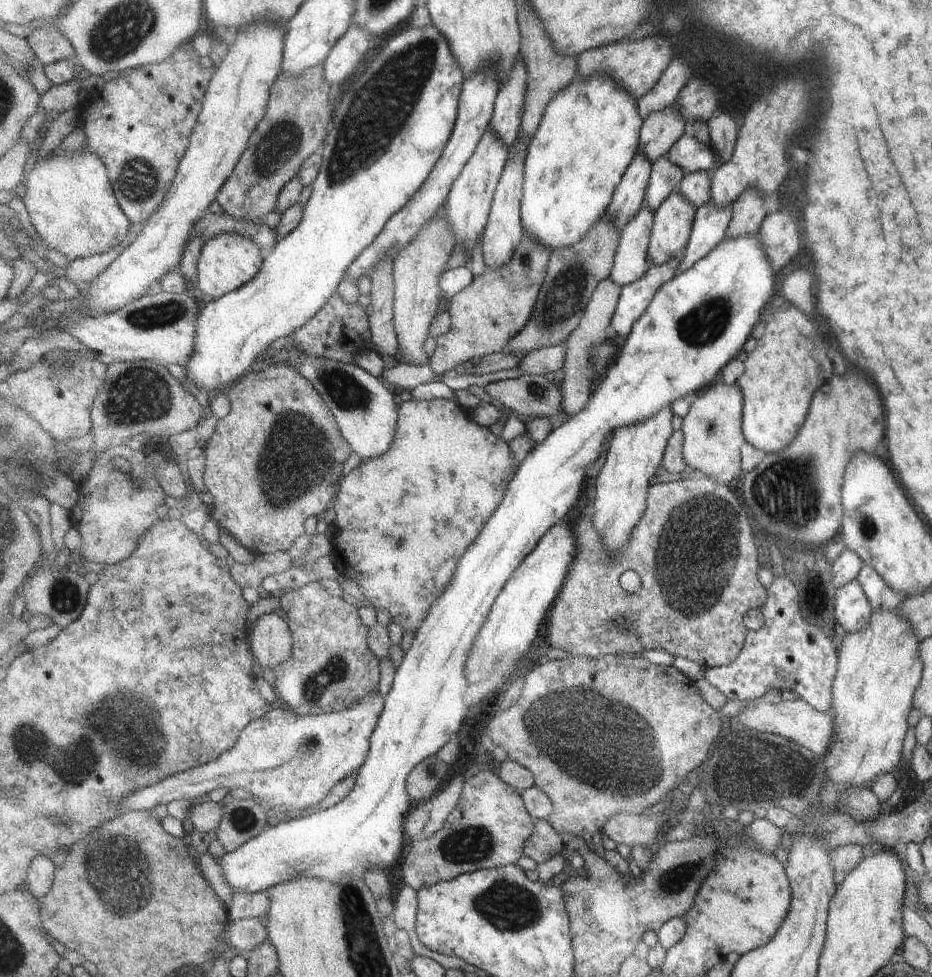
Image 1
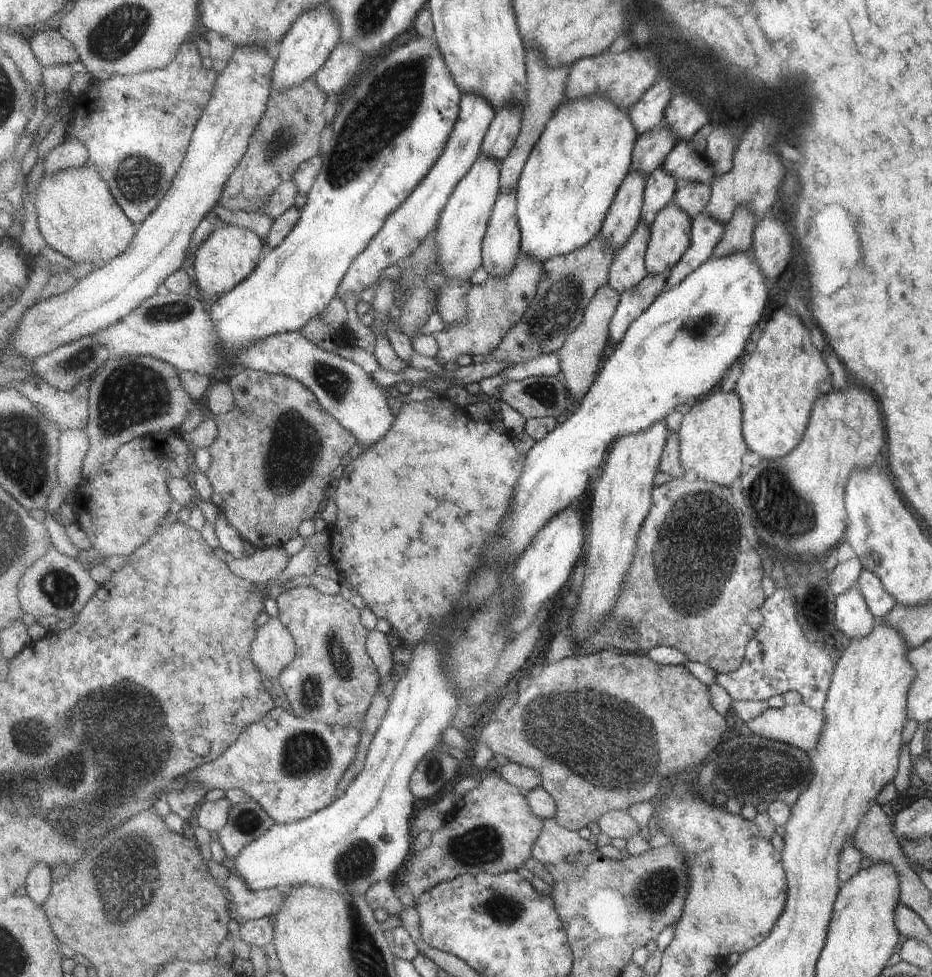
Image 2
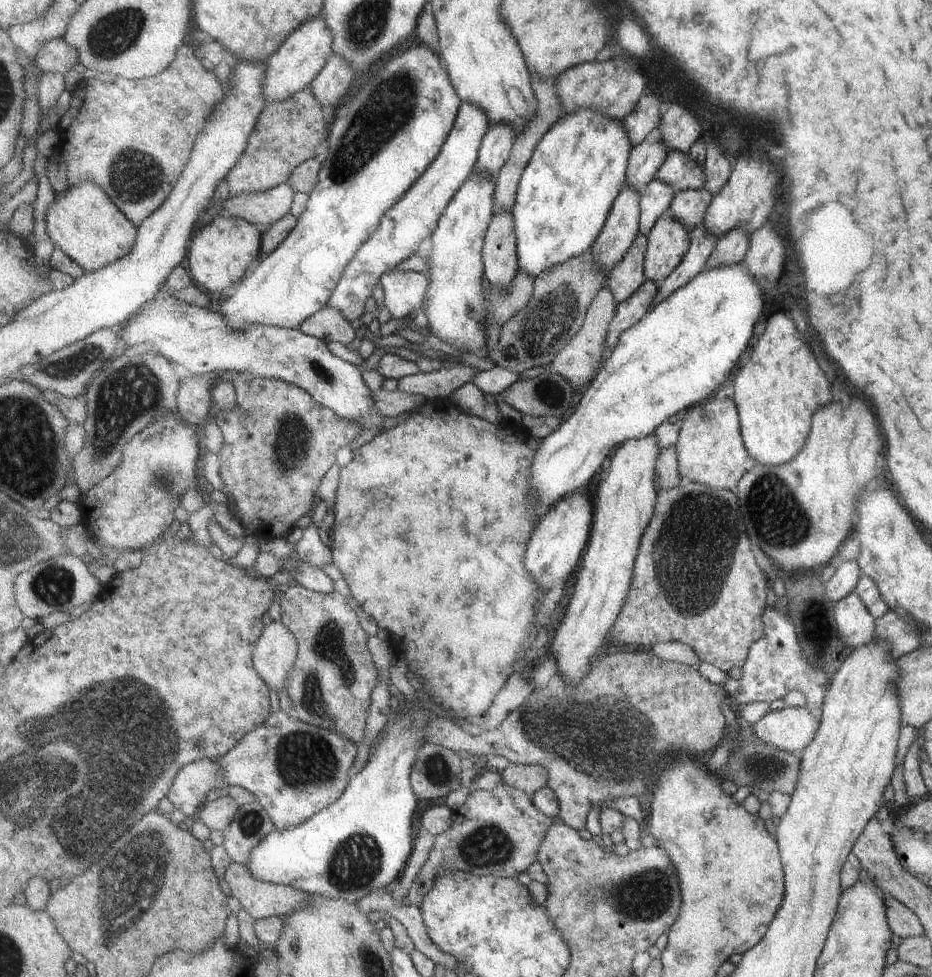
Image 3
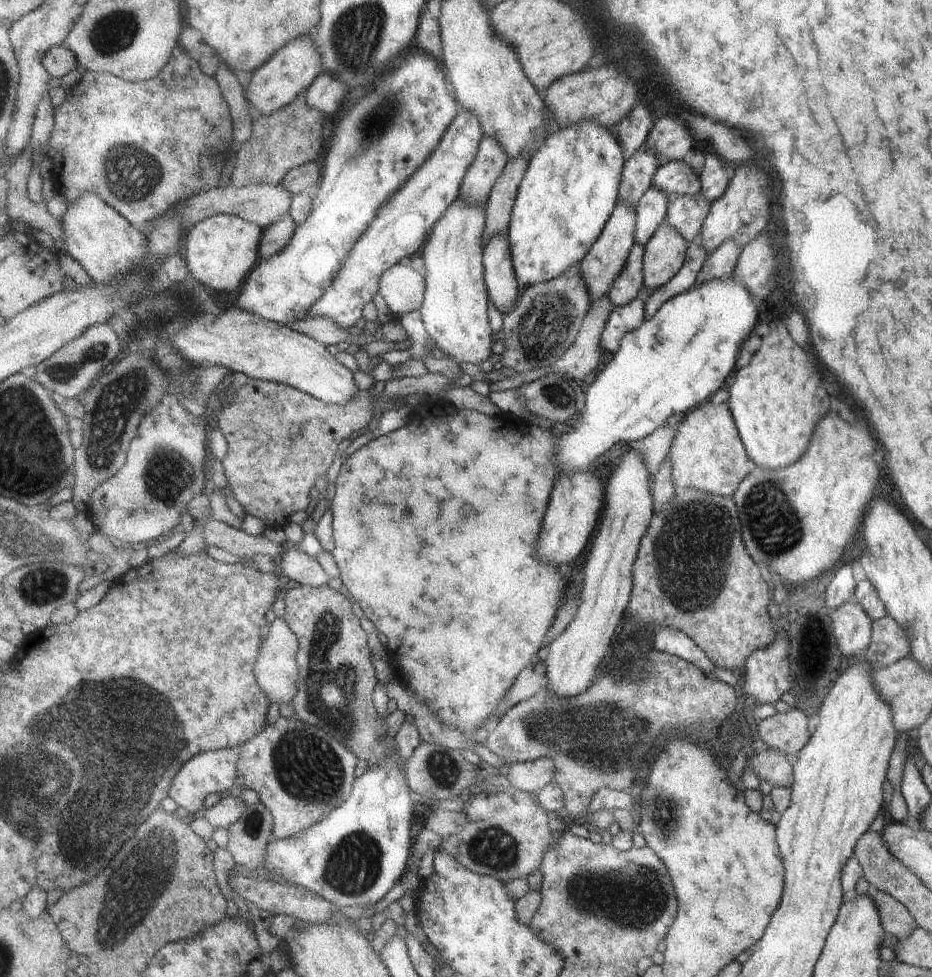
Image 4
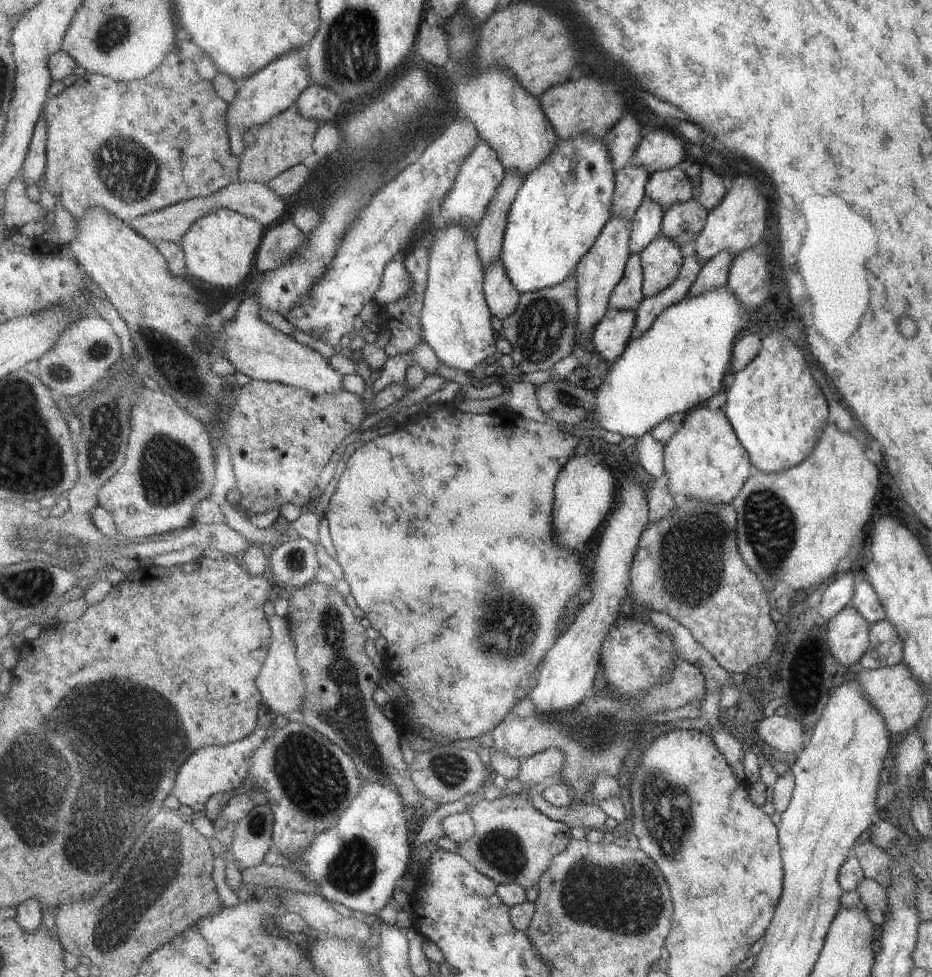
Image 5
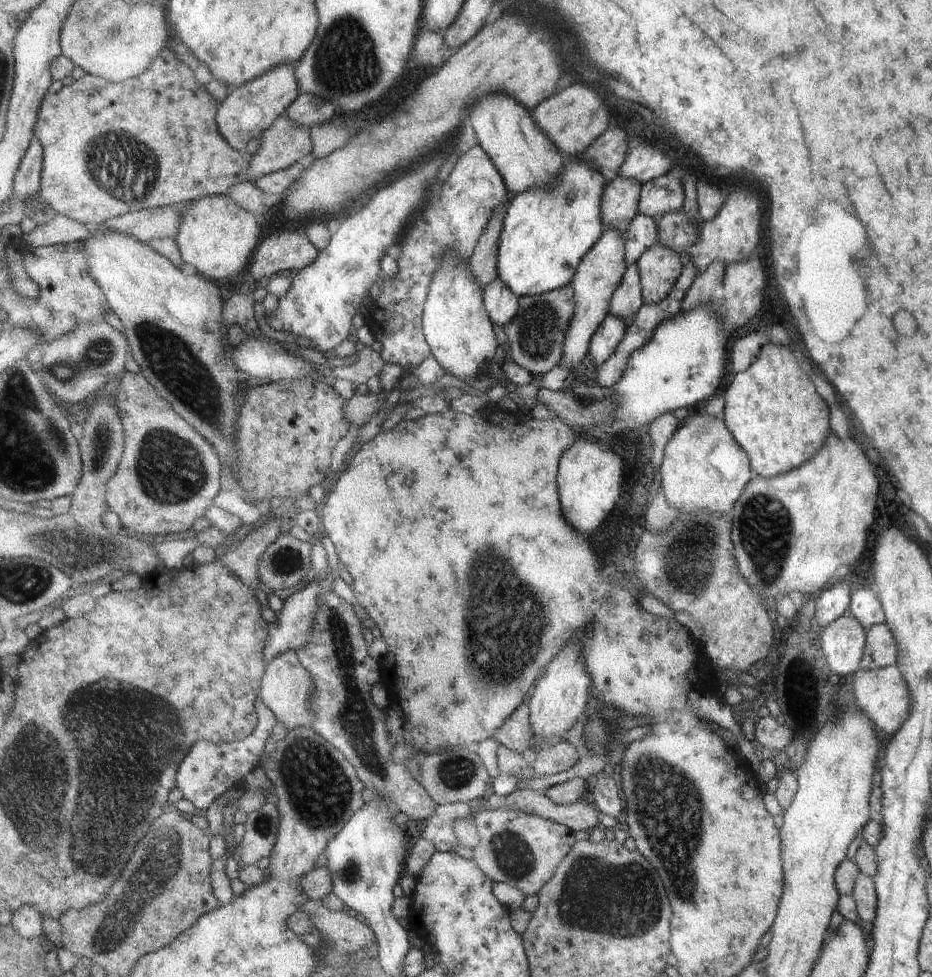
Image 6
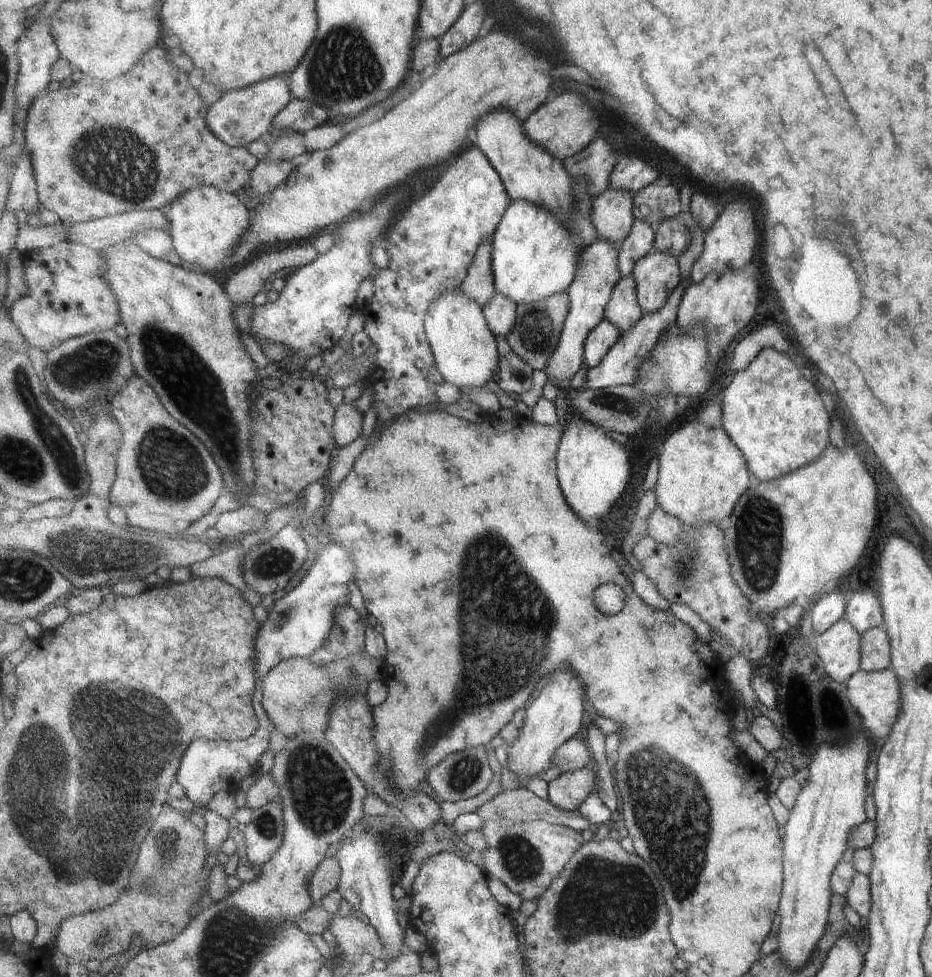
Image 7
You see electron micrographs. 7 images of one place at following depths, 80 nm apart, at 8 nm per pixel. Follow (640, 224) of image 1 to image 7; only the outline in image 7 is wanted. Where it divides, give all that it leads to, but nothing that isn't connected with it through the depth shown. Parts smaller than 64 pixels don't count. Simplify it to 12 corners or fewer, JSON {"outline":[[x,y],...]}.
{"outline":[[631,274],[615,285],[604,318],[626,335],[644,311]]}

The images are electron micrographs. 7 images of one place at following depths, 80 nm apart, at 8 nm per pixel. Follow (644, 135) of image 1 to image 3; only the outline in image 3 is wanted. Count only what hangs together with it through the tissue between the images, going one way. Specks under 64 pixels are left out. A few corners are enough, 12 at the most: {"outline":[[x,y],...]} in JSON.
{"outline":[[661,140],[633,148],[626,186],[642,194],[665,164]]}

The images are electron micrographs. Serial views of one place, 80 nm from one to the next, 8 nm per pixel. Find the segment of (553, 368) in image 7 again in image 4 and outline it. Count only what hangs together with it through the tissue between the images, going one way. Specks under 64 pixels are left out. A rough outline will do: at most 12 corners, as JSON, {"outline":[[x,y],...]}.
{"outline":[[632,203],[617,208],[580,262],[593,302],[610,293],[636,245]]}

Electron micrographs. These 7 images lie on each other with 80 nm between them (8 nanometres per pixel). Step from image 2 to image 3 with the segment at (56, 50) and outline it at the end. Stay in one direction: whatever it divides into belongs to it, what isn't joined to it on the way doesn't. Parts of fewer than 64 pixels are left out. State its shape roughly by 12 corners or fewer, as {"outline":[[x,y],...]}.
{"outline":[[64,38],[47,41],[37,57],[44,73],[67,74],[80,62]]}

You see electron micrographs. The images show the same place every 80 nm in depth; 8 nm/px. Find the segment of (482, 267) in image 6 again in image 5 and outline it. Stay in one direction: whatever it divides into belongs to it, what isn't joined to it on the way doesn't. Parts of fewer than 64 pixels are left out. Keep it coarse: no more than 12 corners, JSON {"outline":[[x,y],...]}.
{"outline":[[506,174],[475,232],[485,269],[501,259],[510,210],[523,183]]}

